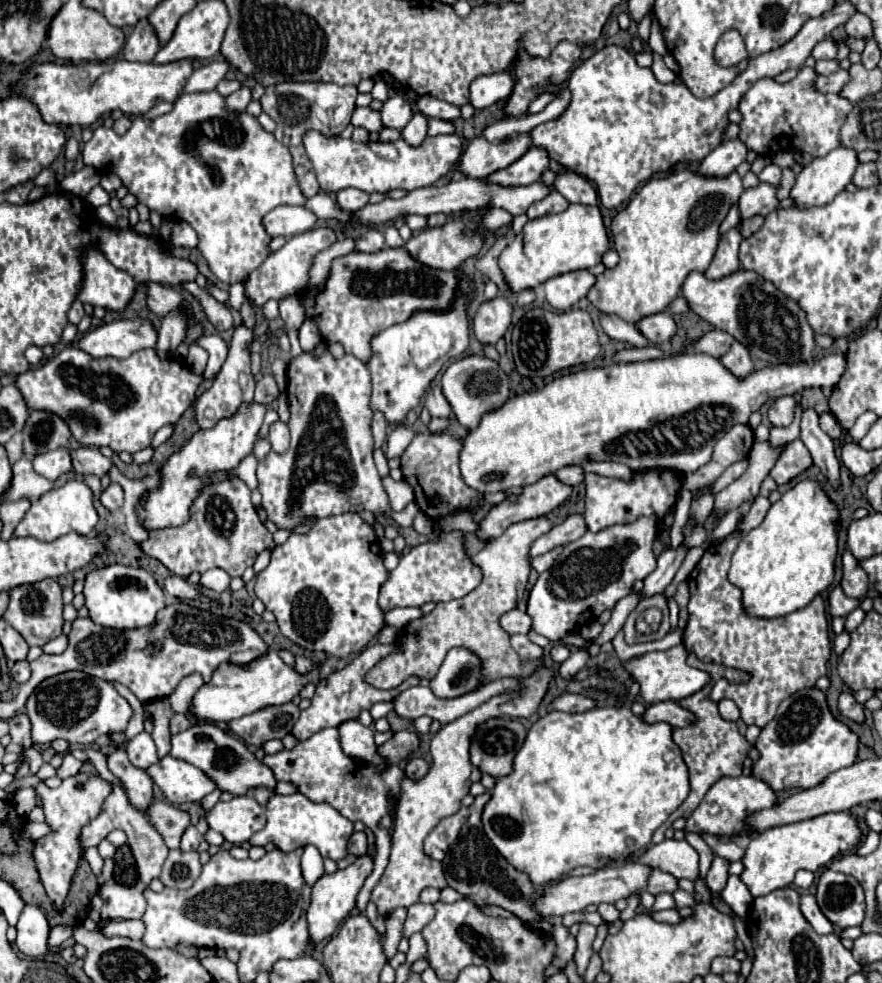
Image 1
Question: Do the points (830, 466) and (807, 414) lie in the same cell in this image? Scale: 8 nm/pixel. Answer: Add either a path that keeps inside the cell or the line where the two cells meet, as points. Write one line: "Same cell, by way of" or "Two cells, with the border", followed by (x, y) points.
Same cell, by way of (829, 461), (821, 437), (813, 422)

